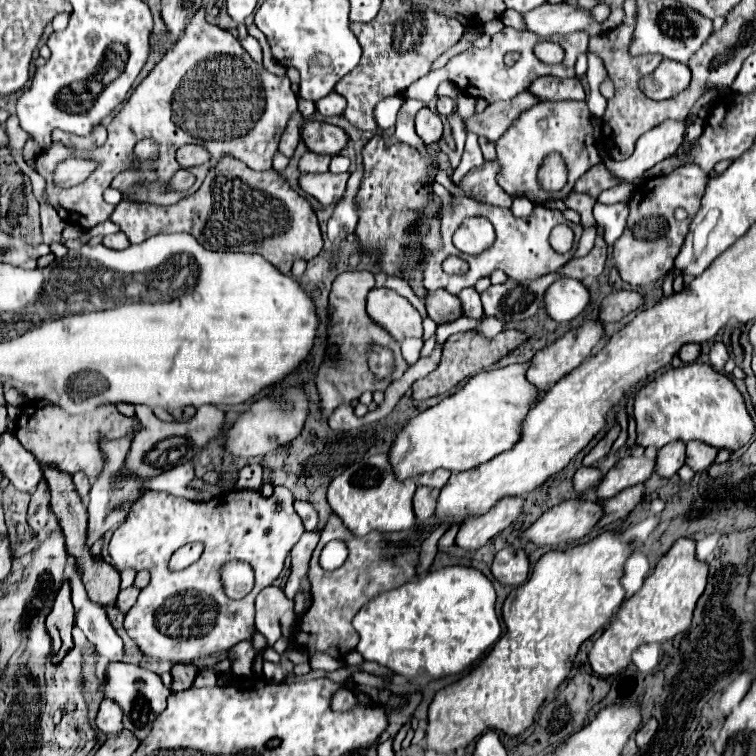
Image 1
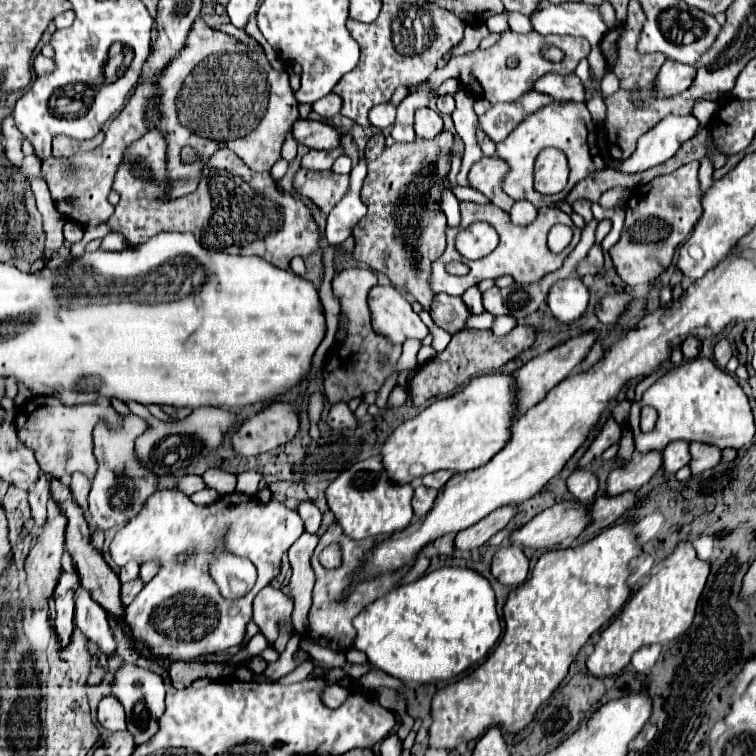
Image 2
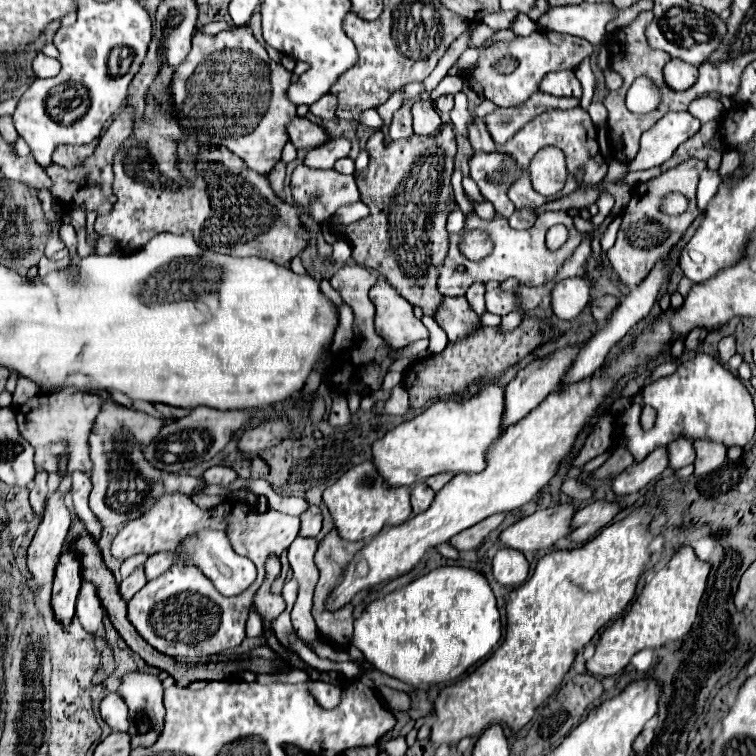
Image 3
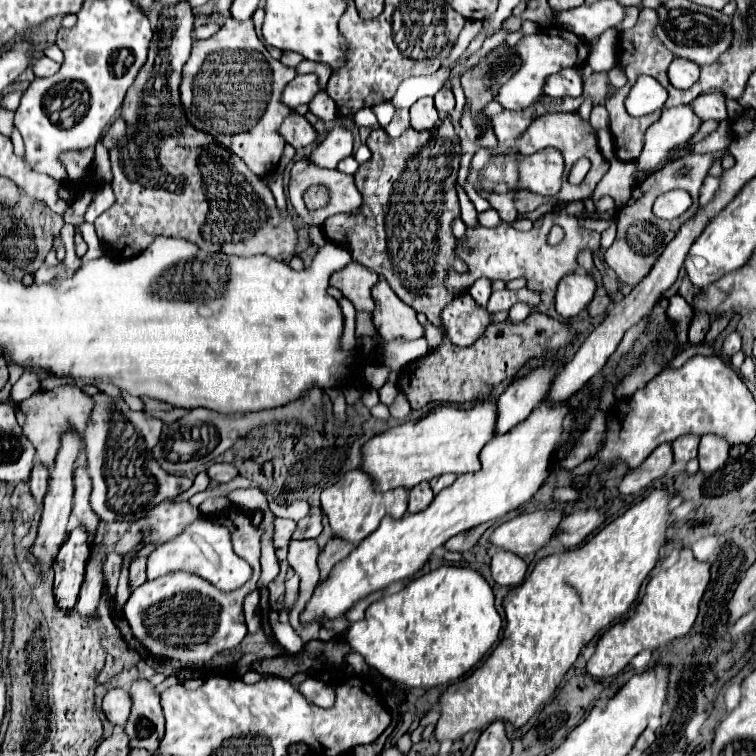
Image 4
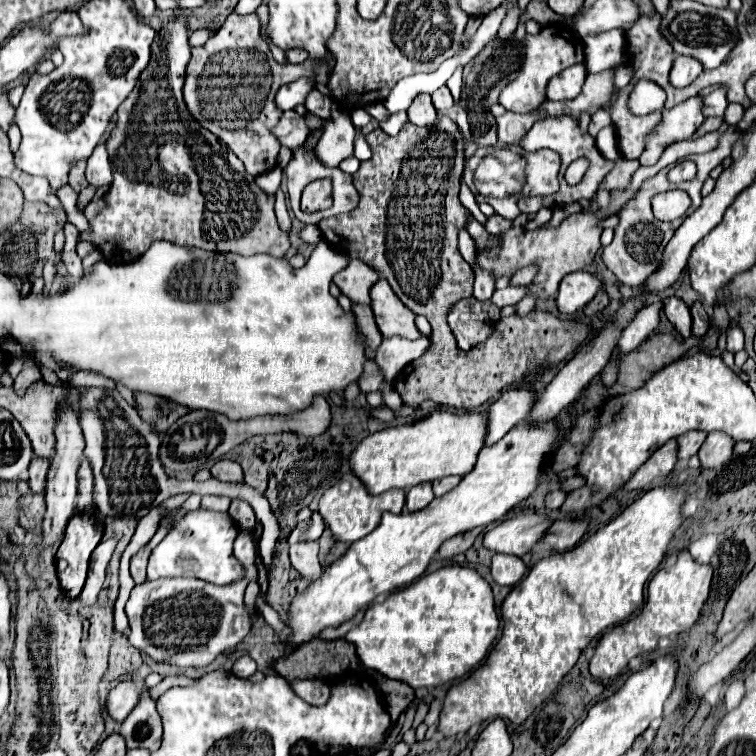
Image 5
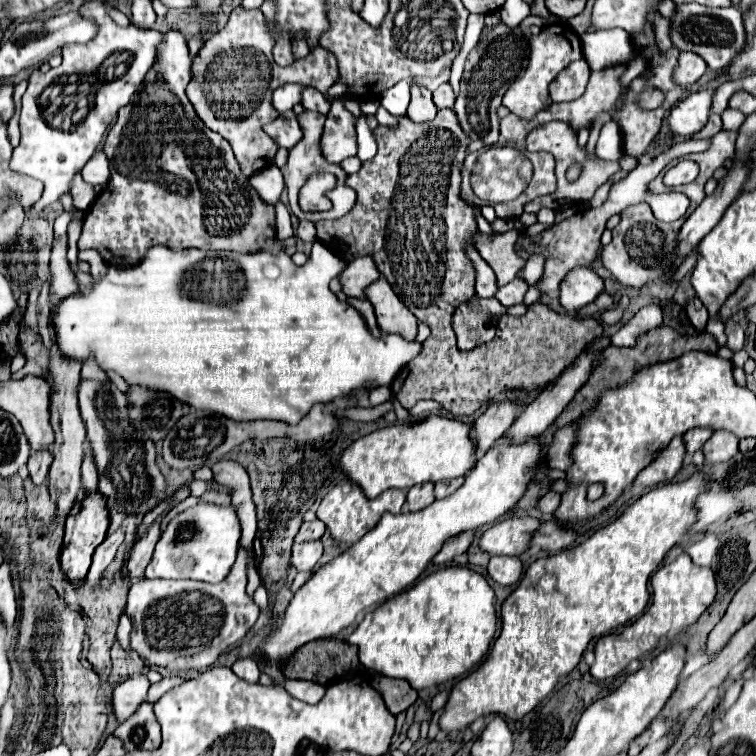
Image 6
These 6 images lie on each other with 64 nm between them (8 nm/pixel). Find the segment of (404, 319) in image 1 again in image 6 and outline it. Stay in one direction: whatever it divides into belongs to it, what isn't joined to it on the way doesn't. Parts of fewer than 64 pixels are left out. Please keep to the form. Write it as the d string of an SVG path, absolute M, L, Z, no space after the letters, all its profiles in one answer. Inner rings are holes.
M380 278L366 288L366 296L374 306L378 326L384 334L398 334L406 340L414 340L418 334L416 316L406 310L400 298L394 294L390 284Z

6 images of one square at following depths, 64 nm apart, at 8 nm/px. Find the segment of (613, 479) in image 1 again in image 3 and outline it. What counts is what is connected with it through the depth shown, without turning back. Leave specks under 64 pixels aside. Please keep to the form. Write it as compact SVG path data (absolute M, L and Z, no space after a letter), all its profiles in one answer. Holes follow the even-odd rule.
M656 448L642 462L632 464L628 470L616 474L612 480L612 492L618 496L638 492L650 480L654 480L658 474L662 474L662 470L666 470L666 468L668 468L666 448Z

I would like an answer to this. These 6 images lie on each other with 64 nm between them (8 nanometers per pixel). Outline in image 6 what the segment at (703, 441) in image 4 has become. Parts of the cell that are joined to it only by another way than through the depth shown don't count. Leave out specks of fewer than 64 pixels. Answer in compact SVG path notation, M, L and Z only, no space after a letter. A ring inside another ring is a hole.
M716 430L710 438L710 442L706 442L706 446L702 446L704 464L726 462L736 452L738 452L738 438L726 430Z

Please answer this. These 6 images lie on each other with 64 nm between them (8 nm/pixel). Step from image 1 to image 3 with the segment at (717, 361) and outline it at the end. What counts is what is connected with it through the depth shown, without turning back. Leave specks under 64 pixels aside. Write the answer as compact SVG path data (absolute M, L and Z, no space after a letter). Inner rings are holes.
M726 336L720 340L718 344L718 358L722 364L726 364L732 356L736 354L736 344L734 344L734 338L732 336Z

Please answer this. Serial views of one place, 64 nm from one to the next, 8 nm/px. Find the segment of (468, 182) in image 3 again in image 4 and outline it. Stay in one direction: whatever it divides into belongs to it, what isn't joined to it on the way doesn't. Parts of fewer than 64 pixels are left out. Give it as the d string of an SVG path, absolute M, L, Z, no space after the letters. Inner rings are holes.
M466 182L464 188L465 188L466 194L468 194L468 198L474 204L474 207L478 212L487 211L488 208L491 208L489 202L484 198L482 198L480 194L478 194L478 192L476 191L476 188L474 188L474 186L470 184L470 182Z

